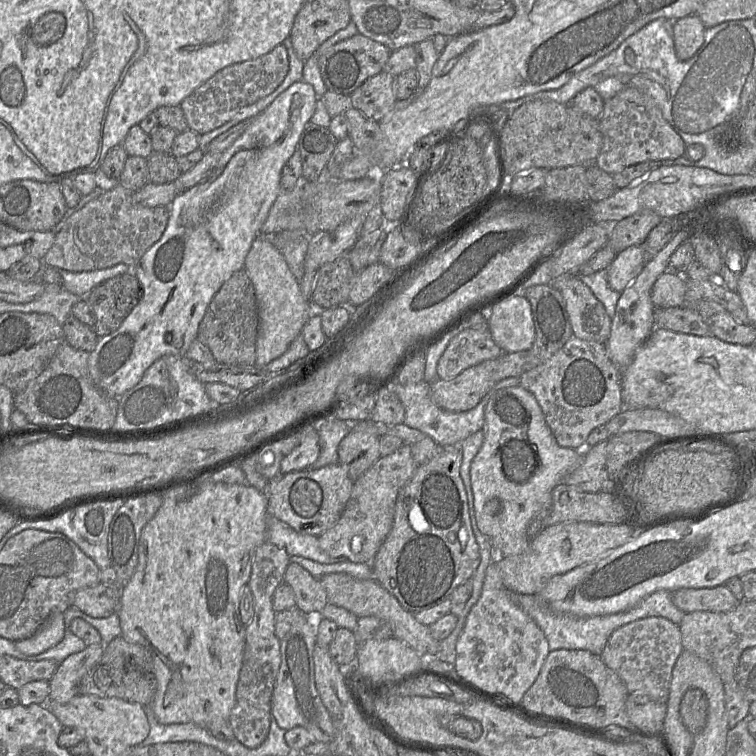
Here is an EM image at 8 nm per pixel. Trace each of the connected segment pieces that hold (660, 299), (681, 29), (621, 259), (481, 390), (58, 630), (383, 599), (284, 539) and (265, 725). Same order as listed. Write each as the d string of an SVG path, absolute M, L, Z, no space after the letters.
M664 272L656 280L651 291L651 300L655 308L682 306L687 289L686 274Z
M691 14L673 22L673 39L677 57L690 59L704 42L705 25L700 17Z
M633 245L618 253L607 267L607 280L611 288L623 292L638 276L645 265L641 245Z
M497 359L472 366L451 380L435 379L430 383L430 395L440 408L450 412L473 409L494 386L492 372Z
M54 613L31 637L13 641L16 648L26 655L40 654L57 645L64 637L64 613Z
M331 573L320 578L329 604L343 607L352 612L358 619L376 616L388 622L393 630L393 637L403 641L420 656L434 656L440 649L440 641L435 640L429 627L422 625L414 615L405 610L399 601L374 578L361 580L345 573Z
M267 517L267 542L284 549L289 556L302 556L321 564L340 563L344 557L333 558L319 547L318 536L296 532L285 522Z
M237 701L228 718L235 739L249 748L260 746L267 738L271 713L244 701Z

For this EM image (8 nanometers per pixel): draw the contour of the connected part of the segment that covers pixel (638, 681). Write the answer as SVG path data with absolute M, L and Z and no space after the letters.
M652 616L614 630L599 656L620 677L630 694L644 694L656 702L667 703L672 669L683 650L679 624Z

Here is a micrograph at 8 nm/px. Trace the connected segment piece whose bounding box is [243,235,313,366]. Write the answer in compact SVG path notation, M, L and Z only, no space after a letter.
M258 235L247 253L243 269L250 277L258 307L256 365L267 365L281 356L302 332L313 306L302 294L300 282L291 272L283 254L265 236Z

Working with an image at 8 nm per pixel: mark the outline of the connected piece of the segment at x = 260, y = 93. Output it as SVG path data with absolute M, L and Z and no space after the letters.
M283 44L261 57L223 68L180 103L188 129L202 135L224 125L243 108L274 92L288 70L289 60Z

